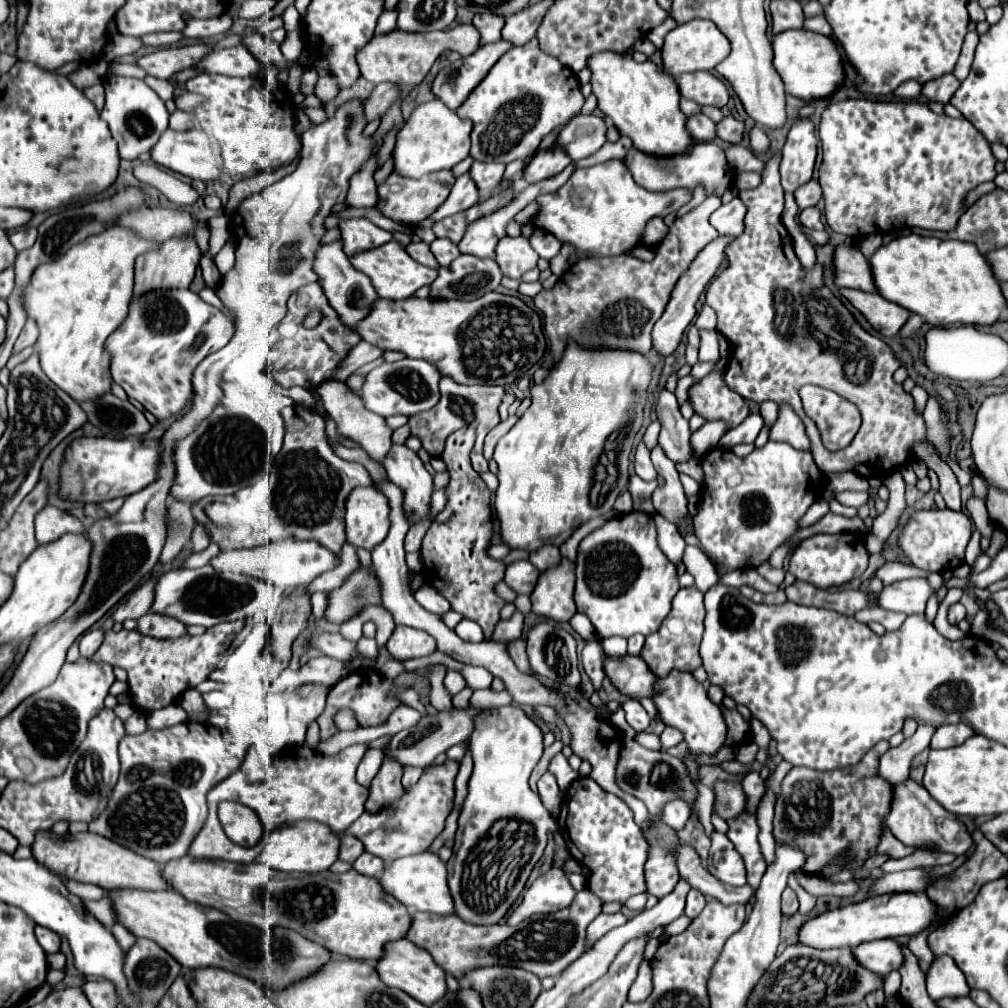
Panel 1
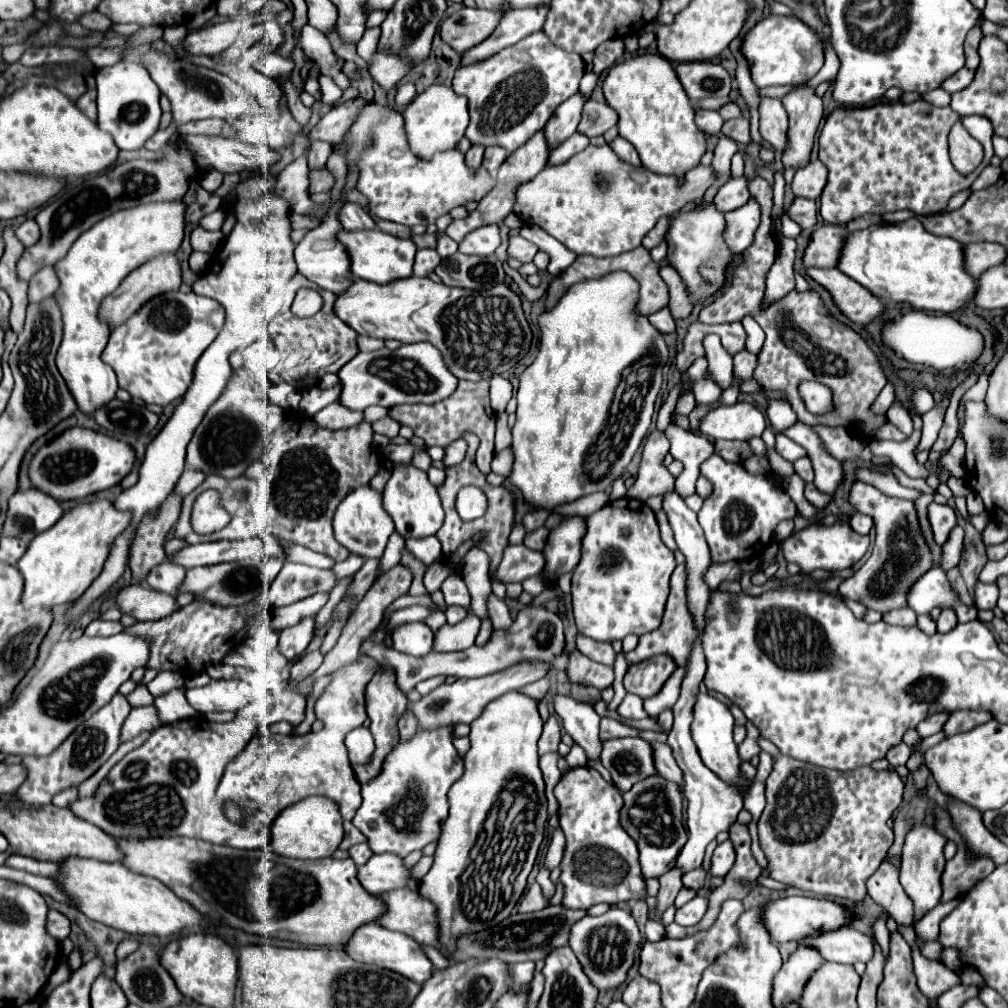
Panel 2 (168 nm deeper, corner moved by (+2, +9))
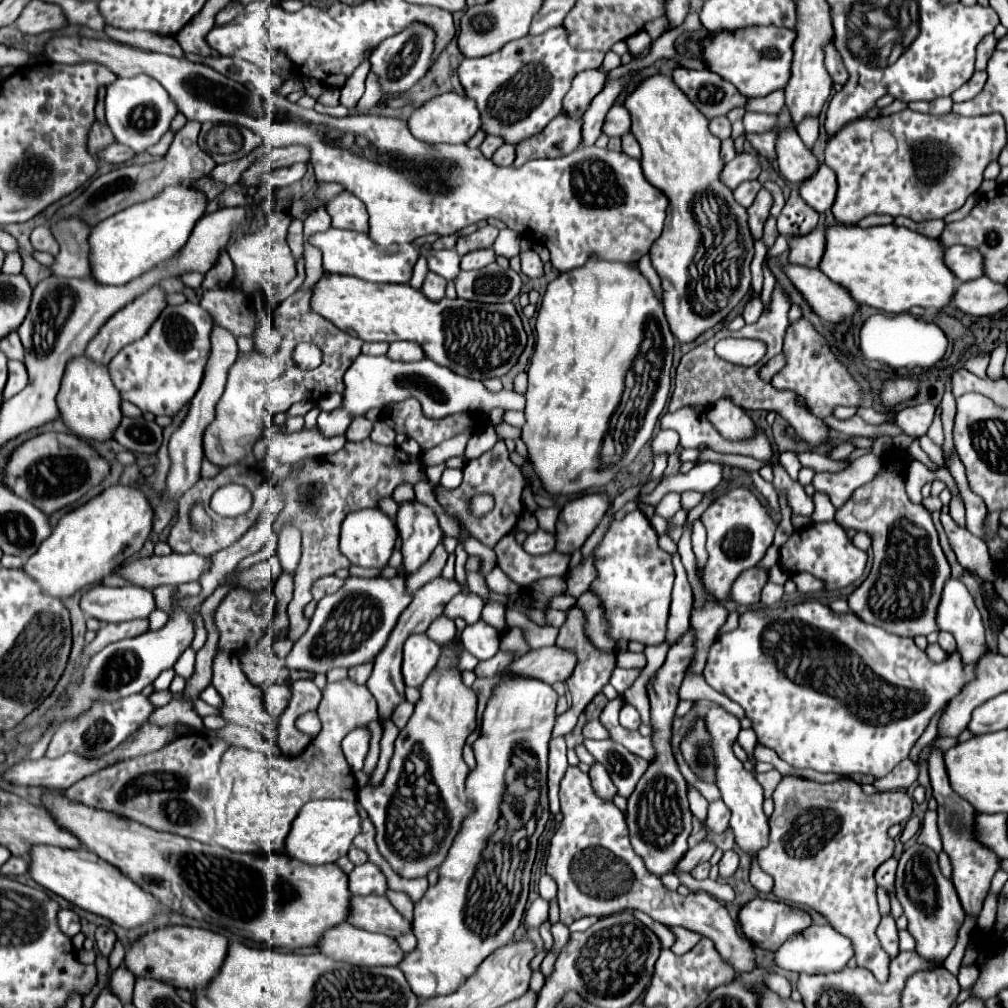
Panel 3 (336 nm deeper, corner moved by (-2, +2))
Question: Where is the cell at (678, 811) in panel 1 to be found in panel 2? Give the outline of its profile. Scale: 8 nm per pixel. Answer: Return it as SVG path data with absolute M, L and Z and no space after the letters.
M652 740L650 746L652 746L656 772L666 780L674 780L674 782L682 784L682 770L678 768L678 764L670 752L670 746L664 742L658 742L658 740Z

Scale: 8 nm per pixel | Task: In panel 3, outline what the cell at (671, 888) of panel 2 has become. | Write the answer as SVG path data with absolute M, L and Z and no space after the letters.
M700 841L696 847L688 849L688 853L684 855L684 859L678 863L678 871L690 873L696 865L700 865L704 861L710 861L714 849L716 849L716 845L712 841Z

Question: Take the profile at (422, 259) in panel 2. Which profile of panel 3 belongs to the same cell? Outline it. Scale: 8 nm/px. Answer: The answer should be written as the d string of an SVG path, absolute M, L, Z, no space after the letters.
M428 271L424 283L422 283L422 293L432 299L438 301L444 297L444 289L446 289L446 279L442 279L440 275L434 275L432 271Z

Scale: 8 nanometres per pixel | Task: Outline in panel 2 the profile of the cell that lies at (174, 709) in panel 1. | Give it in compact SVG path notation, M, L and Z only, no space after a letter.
M212 680L212 684L204 688L194 688L186 692L188 702L198 712L222 712L222 710L240 710L250 702L248 684L240 680Z

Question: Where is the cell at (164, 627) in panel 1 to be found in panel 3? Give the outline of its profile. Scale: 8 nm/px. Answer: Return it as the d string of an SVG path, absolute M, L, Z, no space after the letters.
M96 585L82 595L80 607L86 617L94 617L106 623L120 623L132 619L148 619L156 609L156 601L152 591L144 587Z

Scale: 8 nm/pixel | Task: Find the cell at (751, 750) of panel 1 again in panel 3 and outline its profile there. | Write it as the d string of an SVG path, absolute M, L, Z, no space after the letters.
M784 775L772 799L776 807L770 815L770 839L768 845L758 853L760 867L774 877L772 893L784 903L820 911L838 933L846 935L852 941L858 967L866 967L880 983L886 983L890 975L890 957L886 955L886 951L882 951L880 939L876 937L880 913L876 901L874 871L894 855L894 839L888 837L888 829L910 819L912 799L902 791L866 795L858 783L848 779L818 783L796 775Z

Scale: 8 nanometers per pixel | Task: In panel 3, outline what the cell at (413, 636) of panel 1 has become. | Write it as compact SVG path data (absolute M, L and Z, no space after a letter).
M426 633L410 635L404 643L404 663L402 675L404 683L412 687L420 687L440 657L440 645L428 639Z

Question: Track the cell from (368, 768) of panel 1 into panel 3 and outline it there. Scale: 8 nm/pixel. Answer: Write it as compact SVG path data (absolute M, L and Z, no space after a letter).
M368 727L354 729L354 731L350 731L350 735L344 737L342 751L344 751L344 757L346 757L348 765L352 767L352 771L362 769L364 759L370 751L370 739L372 739L372 733L368 731Z

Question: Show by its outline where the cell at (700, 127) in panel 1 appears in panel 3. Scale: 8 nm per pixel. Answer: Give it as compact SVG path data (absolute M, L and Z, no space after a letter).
M714 117L710 121L710 133L716 135L718 139L728 139L730 137L730 121L728 121L728 117Z

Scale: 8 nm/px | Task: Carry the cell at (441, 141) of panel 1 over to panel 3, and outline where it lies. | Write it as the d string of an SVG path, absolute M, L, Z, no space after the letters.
M442 93L428 99L424 105L416 107L408 119L408 127L416 139L422 139L424 143L430 143L430 145L468 143L480 129L480 113L472 99L462 97L458 93Z

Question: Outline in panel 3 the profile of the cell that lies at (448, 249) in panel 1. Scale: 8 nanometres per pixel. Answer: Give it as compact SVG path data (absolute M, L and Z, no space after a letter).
M454 249L428 251L426 259L428 259L428 269L442 275L448 281L452 281L460 271L460 255Z

